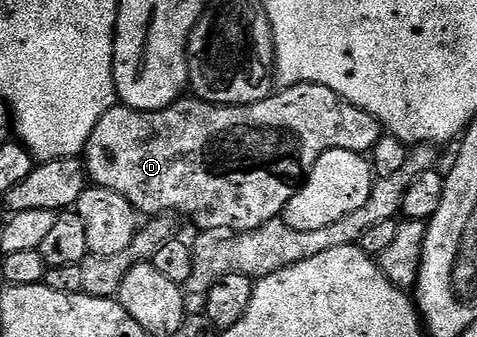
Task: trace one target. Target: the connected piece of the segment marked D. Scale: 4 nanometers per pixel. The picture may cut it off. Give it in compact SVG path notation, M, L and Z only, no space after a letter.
M298 83L289 84L279 90L280 93L277 91L275 94L269 94L265 100L259 100L253 104L217 106L207 104L205 100L181 98L169 108L163 108L157 112L139 112L123 106L106 110L106 114L102 114L102 118L94 126L82 153L82 163L87 179L95 187L114 190L114 194L122 194L122 198L126 198L126 202L130 202L130 206L134 206L138 212L144 212L149 218L165 214L175 214L180 218L185 216L186 219L193 220L198 226L197 229L200 230L226 228L230 232L245 232L262 226L266 222L277 219L283 213L284 207L288 205L290 198L296 193L298 185L312 171L316 159L323 152L329 152L335 148L345 148L351 152L368 154L371 153L372 147L375 146L382 134L380 123L375 118L363 112L358 106L346 102L338 94L334 94L334 90L326 90L326 86Z

